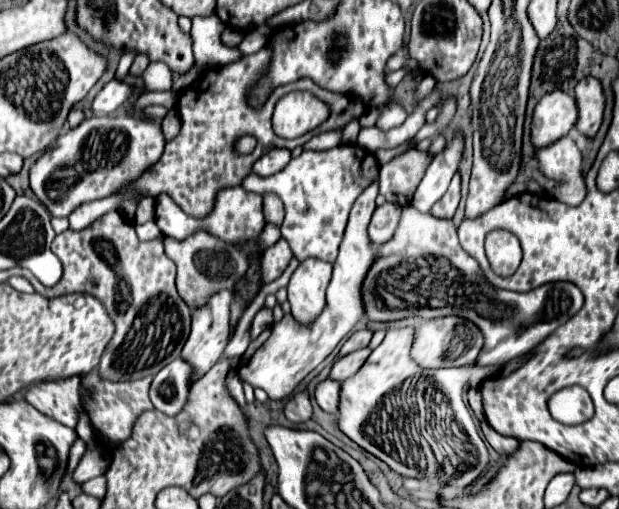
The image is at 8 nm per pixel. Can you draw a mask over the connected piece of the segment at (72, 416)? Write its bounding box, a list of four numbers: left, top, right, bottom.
[26,376,80,428]

